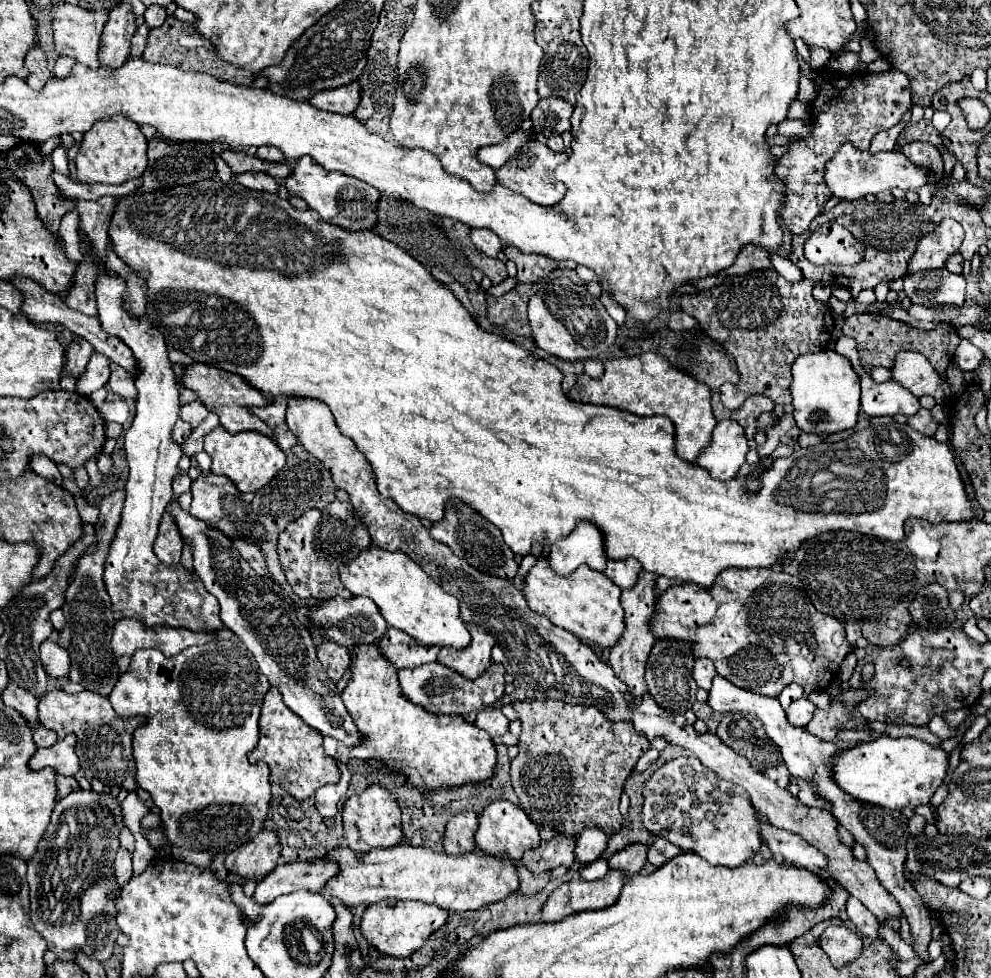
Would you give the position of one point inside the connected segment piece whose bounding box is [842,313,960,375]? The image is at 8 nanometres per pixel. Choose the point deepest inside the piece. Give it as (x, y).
(878, 338)

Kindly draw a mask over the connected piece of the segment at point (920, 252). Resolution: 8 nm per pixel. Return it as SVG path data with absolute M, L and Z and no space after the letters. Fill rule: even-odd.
M942 219L942 223L930 231L924 233L918 243L916 251L908 261L908 271L922 271L922 269L940 269L944 267L946 259L960 251L964 239L964 229L954 219Z

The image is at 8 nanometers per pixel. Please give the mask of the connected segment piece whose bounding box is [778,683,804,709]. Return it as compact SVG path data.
M790 683L788 687L784 687L782 689L782 693L778 695L778 701L780 701L780 705L786 709L792 701L796 701L796 699L800 699L804 695L804 689L800 687L800 685L794 685L794 683Z

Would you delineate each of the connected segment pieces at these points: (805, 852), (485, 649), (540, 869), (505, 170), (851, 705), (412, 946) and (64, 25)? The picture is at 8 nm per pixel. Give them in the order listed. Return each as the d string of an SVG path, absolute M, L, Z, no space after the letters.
M770 823L762 825L762 835L766 837L766 845L774 853L774 859L794 863L798 867L804 867L808 871L826 869L828 859L824 853L820 853L816 847L812 847L808 841L804 841L800 835L776 829Z
M466 625L472 643L466 649L450 649L442 647L438 661L442 665L450 665L458 673L464 673L464 677L480 677L480 673L490 665L490 651L496 645L496 637L488 633L482 625Z
M538 827L538 829L540 829L540 845L526 851L522 863L536 875L556 869L560 865L572 867L576 837L560 835L550 827Z
M530 141L530 143L522 145L522 147L518 149L518 153L516 153L504 167L498 169L496 179L498 179L500 185L512 189L514 193L524 195L524 197L528 197L530 201L534 201L534 203L538 203L538 205L552 207L552 205L560 203L562 197L564 197L564 193L566 193L564 183L556 183L556 181L552 179L552 171L554 171L554 167L556 167L558 163L562 163L562 161L566 161L566 159L568 159L566 153L554 153L554 151L550 151L544 143Z
M848 689L838 699L832 699L830 709L816 709L814 719L806 725L806 729L824 741L834 741L838 729L842 729L850 719L858 703L862 703L870 691L866 689Z
M380 901L370 905L364 911L362 919L362 935L368 939L370 945L374 945L382 955L392 955L392 957L408 957L414 951L418 951L426 939L438 931L444 923L448 921L448 911L426 905L420 901Z
M70 3L52 5L54 43L60 55L76 57L88 67L100 67L100 35L108 21L108 11L86 11Z

